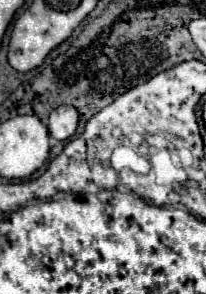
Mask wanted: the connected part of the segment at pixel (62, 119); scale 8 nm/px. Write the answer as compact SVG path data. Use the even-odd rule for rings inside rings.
M58 106L48 120L50 136L56 140L68 140L78 128L78 110L74 106Z

